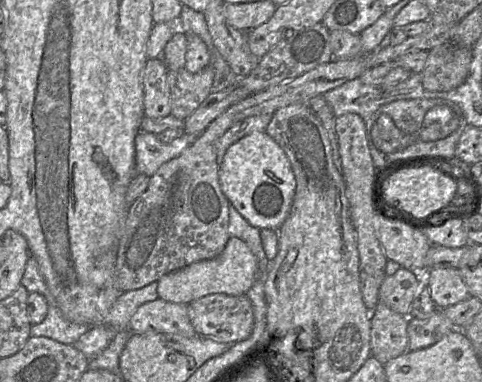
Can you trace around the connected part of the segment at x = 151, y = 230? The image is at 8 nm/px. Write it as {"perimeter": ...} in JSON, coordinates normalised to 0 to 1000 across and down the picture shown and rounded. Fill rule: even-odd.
{"perimeter":[[[894,65],[890,81],[844,97],[828,118],[786,123],[722,157],[691,152],[606,209],[558,225],[471,283],[369,408],[336,429],[311,461],[303,497],[270,537],[245,636],[239,702],[245,754],[255,767],[297,754],[349,715],[409,683],[440,678],[463,657],[475,623],[475,526],[456,492],[448,372],[475,332],[519,304],[566,298],[577,283],[600,272],[637,272],[647,254],[747,202],[761,181],[820,162],[842,141],[890,134],[936,107],[938,73],[946,65]]]}

